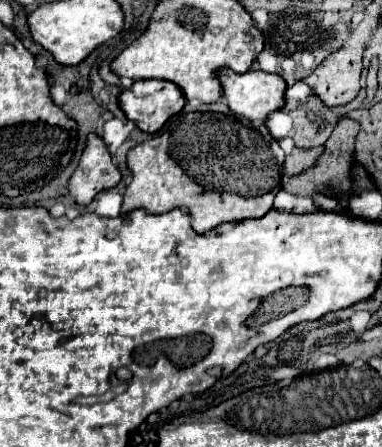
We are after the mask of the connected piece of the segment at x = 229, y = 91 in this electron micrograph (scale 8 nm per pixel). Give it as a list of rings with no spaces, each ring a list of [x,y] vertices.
[[[219,69],[219,83],[223,89],[223,99],[227,101],[229,109],[245,119],[267,119],[267,113],[277,111],[283,107],[283,95],[285,95],[285,81],[283,77],[275,73],[265,73],[265,71],[245,71],[245,73],[235,73],[231,69]]]

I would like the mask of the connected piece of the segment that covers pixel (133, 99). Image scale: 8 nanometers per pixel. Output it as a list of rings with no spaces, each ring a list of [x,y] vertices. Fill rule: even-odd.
[[[163,79],[135,81],[131,89],[119,95],[119,107],[125,117],[150,134],[159,131],[169,117],[183,109],[183,105],[185,97],[177,85]]]

